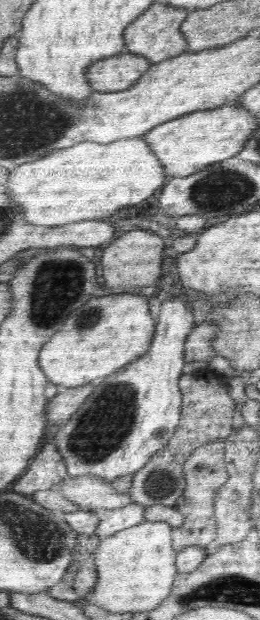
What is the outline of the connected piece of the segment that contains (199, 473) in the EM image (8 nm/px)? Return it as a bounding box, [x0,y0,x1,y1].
[171,439,228,552]

